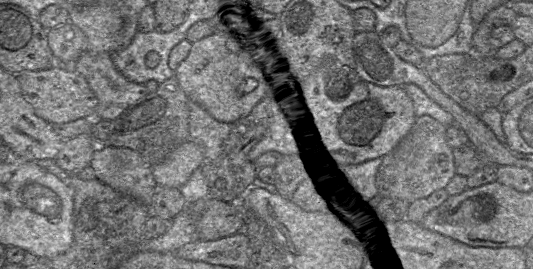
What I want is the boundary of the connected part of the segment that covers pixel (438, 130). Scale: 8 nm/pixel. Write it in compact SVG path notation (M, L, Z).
M430 116L418 117L404 139L387 155L376 174L376 191L380 198L393 198L408 204L445 188L457 174L453 149L446 141L447 127Z

